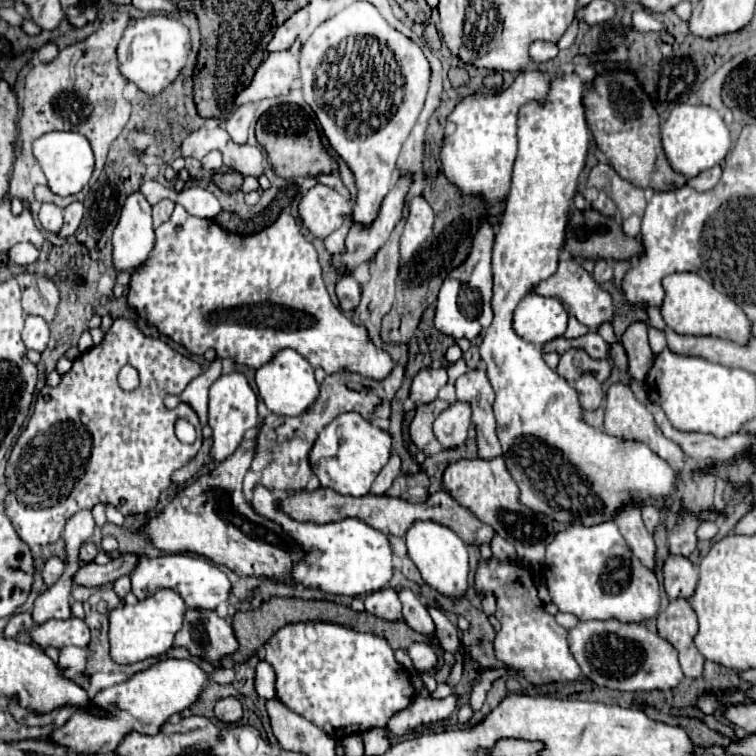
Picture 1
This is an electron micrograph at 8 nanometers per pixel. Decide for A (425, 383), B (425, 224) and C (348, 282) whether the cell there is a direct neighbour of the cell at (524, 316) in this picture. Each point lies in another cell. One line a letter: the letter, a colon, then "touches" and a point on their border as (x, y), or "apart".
A: apart
B: apart
C: apart

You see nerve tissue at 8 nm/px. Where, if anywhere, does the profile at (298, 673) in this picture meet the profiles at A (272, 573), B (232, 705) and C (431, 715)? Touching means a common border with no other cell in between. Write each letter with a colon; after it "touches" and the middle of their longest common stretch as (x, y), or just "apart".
A: apart
B: apart
C: touches (399, 710)

